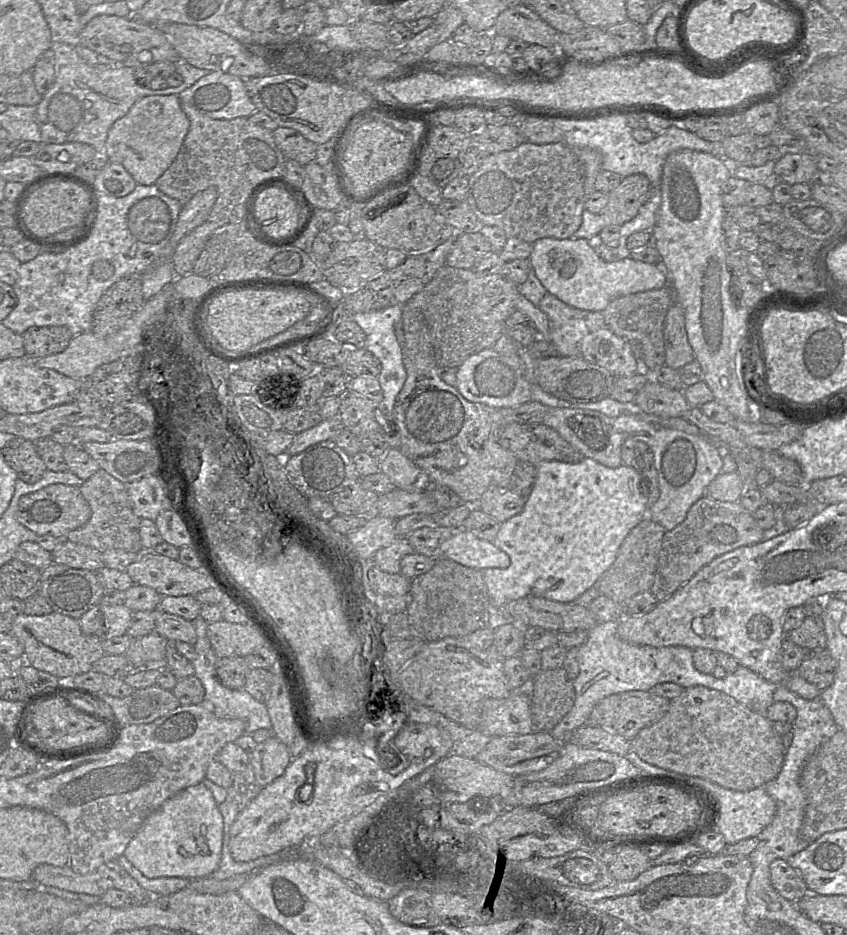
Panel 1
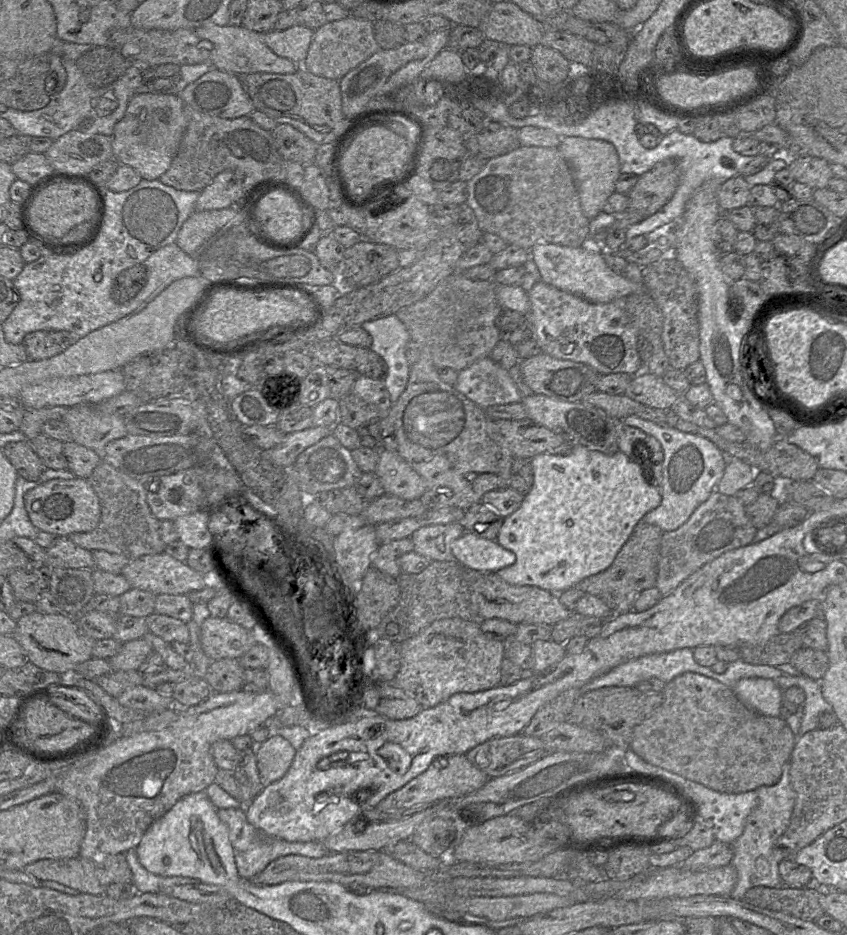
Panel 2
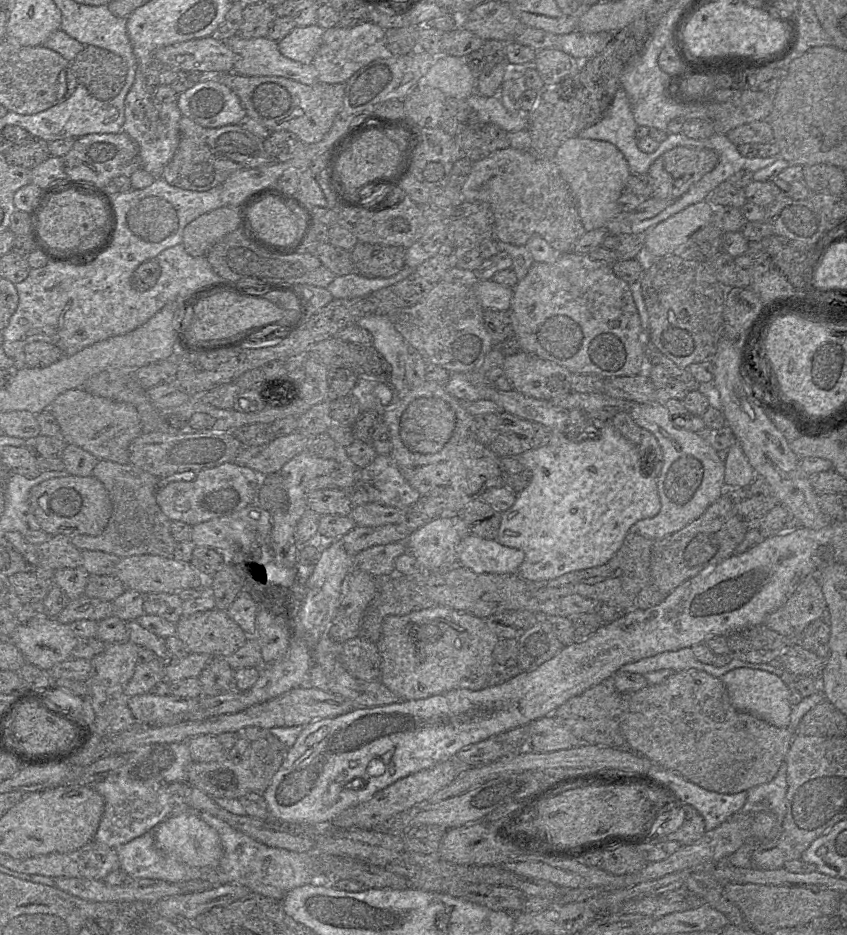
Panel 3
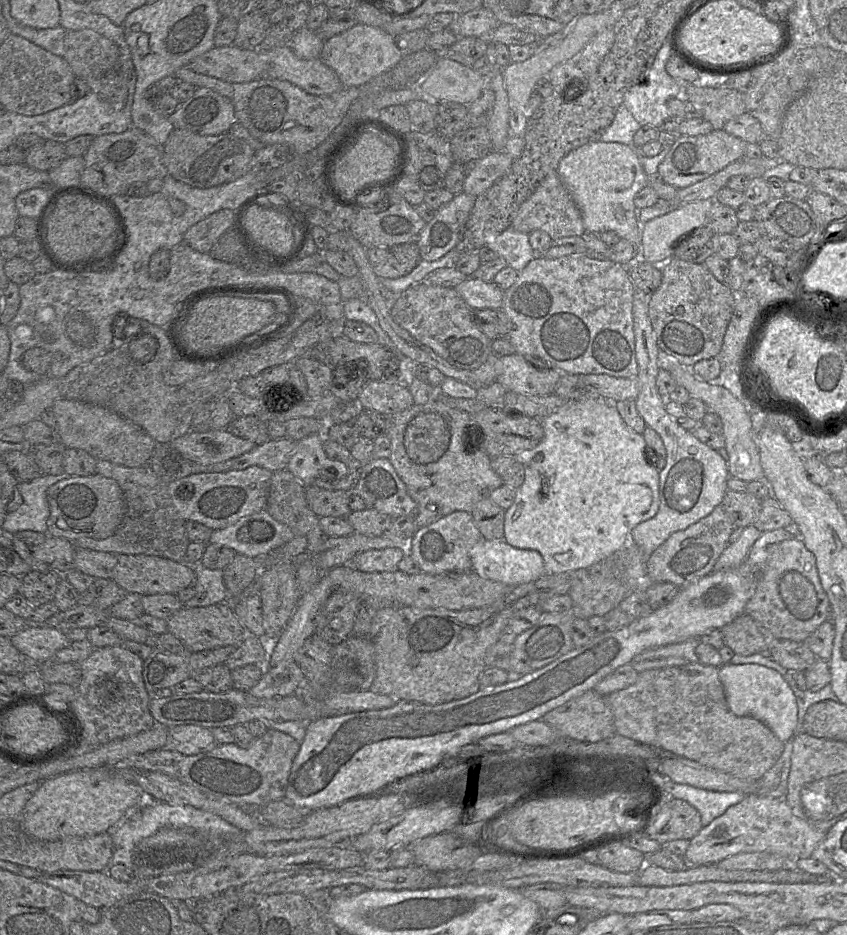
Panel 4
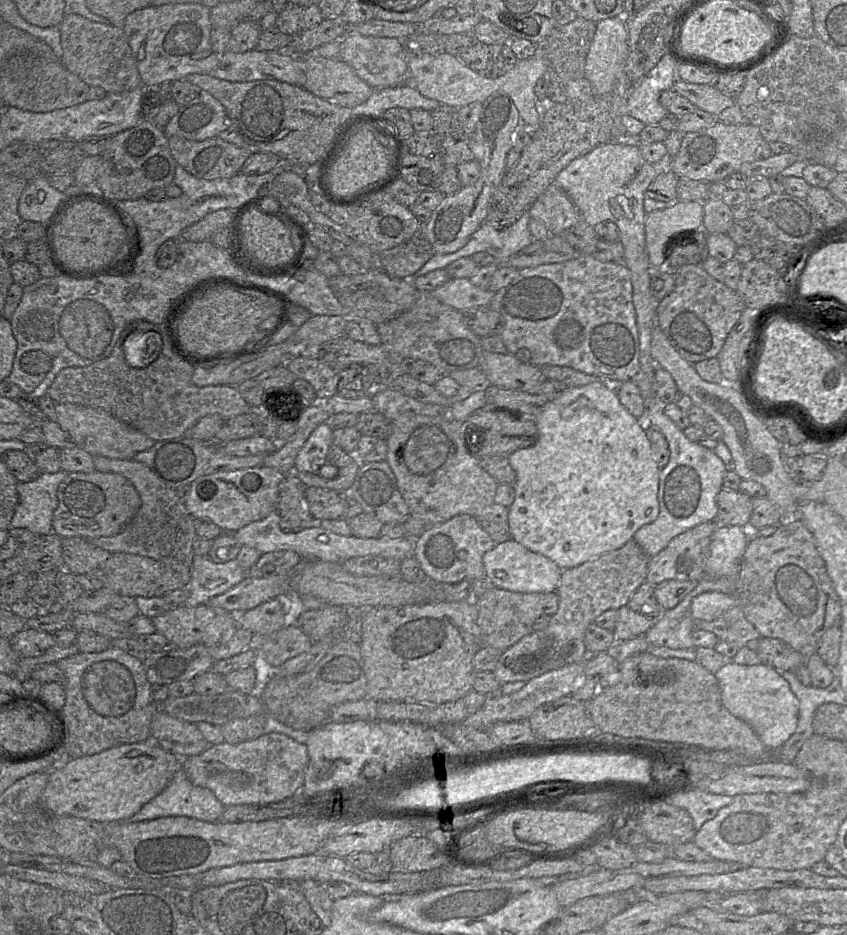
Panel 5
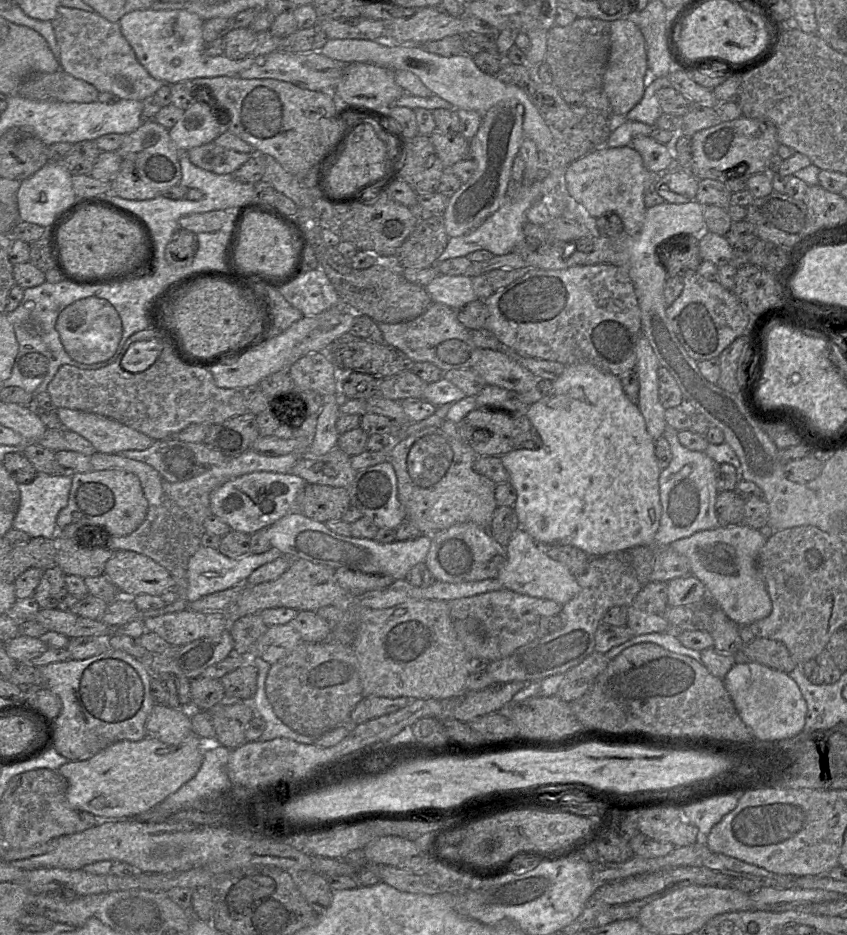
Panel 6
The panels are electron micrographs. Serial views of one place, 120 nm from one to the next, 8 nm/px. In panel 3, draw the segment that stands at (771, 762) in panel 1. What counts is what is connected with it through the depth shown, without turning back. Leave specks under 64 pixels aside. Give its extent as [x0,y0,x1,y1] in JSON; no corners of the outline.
[621,669,795,794]

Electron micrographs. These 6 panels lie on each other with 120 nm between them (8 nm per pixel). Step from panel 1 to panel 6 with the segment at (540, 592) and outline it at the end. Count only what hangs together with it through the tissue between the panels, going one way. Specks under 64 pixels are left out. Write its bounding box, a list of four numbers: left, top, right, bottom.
[501,363,662,557]

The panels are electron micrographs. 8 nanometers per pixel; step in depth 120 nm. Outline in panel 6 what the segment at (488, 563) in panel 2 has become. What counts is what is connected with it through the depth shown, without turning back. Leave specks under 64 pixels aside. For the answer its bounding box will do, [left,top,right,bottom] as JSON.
[496,529,580,605]

